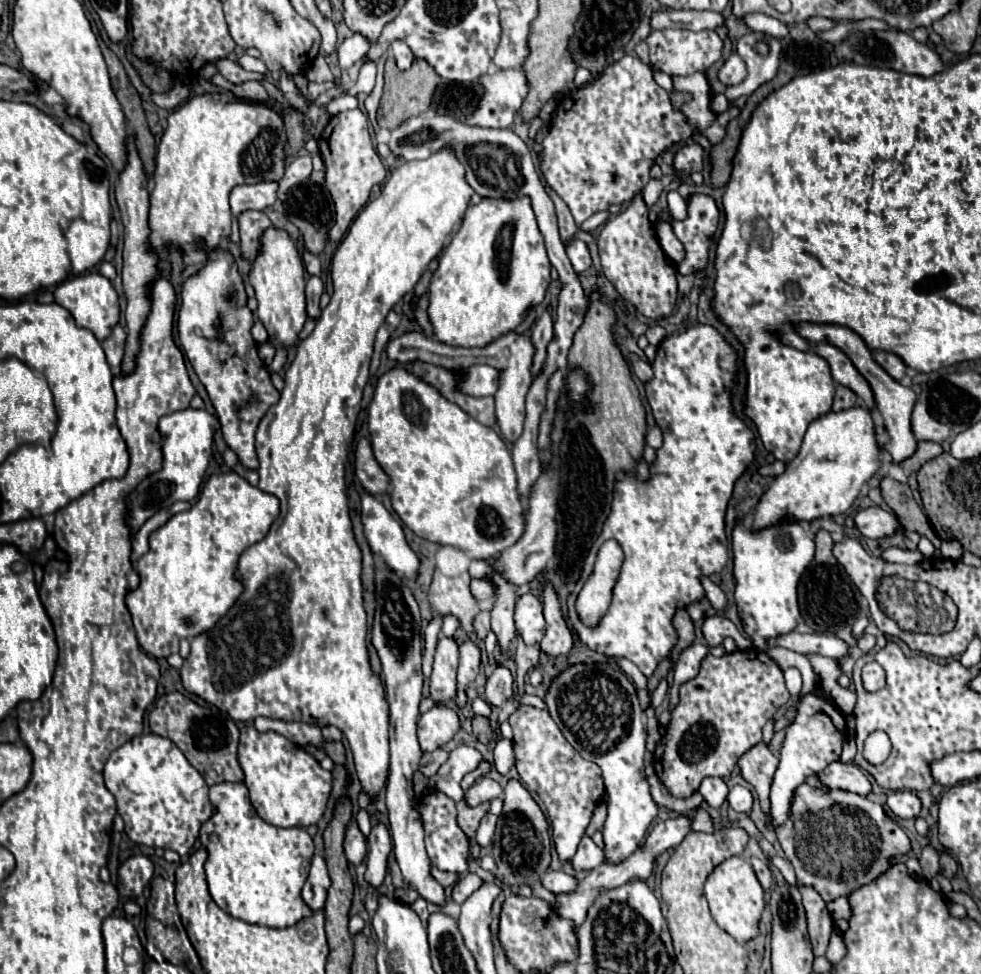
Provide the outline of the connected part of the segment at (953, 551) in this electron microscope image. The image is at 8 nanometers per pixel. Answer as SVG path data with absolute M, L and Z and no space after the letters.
M946 540L946 542L942 542L942 556L944 558L960 560L962 552L964 552L964 548L962 548L962 544L958 540Z

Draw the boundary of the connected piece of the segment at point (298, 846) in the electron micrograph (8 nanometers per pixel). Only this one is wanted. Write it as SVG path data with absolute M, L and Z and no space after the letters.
M222 782L210 788L210 802L216 812L200 828L200 842L208 850L206 882L212 900L234 918L248 924L262 924L270 928L294 926L312 910L302 902L300 890L310 870L310 858L314 854L314 842L304 828L274 828L266 824L254 810L248 798L248 788L242 782Z

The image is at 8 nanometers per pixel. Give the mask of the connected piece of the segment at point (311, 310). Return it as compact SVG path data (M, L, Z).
M310 276L306 282L306 314L308 318L320 318L320 296L324 292L324 284L320 278Z

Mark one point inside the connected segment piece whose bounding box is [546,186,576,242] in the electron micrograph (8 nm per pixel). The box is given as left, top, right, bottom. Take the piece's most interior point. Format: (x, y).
(566, 224)

